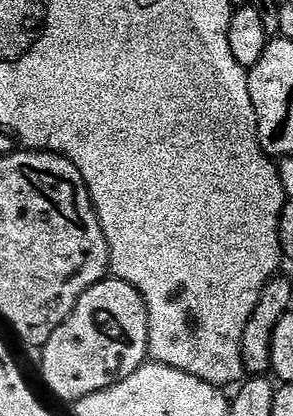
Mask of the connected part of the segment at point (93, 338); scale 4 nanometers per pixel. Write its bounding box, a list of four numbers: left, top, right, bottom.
[41,280,148,400]

